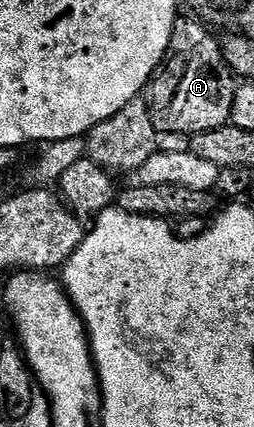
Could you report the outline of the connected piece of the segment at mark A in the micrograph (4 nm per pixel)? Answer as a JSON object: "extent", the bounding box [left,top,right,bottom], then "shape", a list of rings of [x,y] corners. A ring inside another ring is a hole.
{"extent":[142,18,238,137],"shape":[[[177,18],[168,52],[148,80],[142,98],[148,106],[150,121],[154,121],[156,132],[191,137],[229,126],[238,83],[224,59],[221,40],[216,40],[201,20],[187,18]]]}

